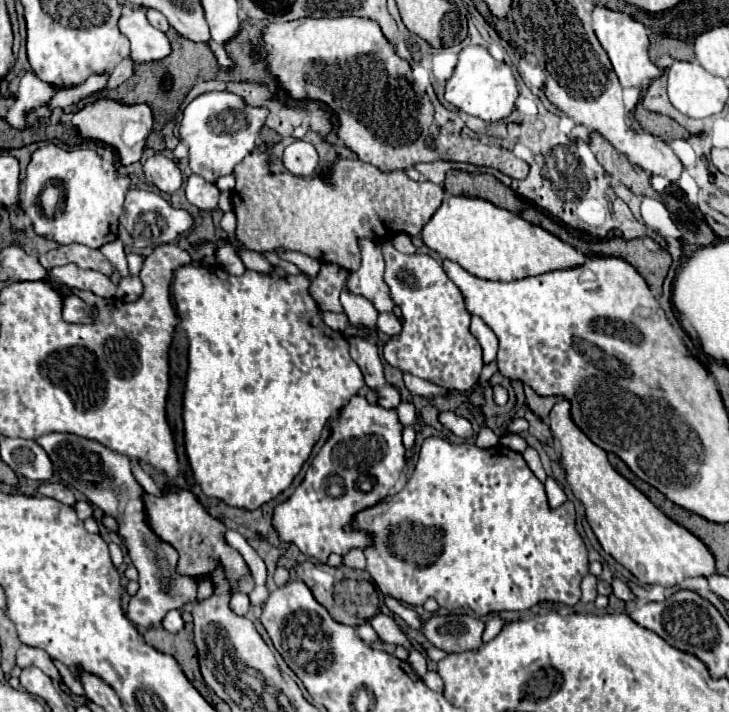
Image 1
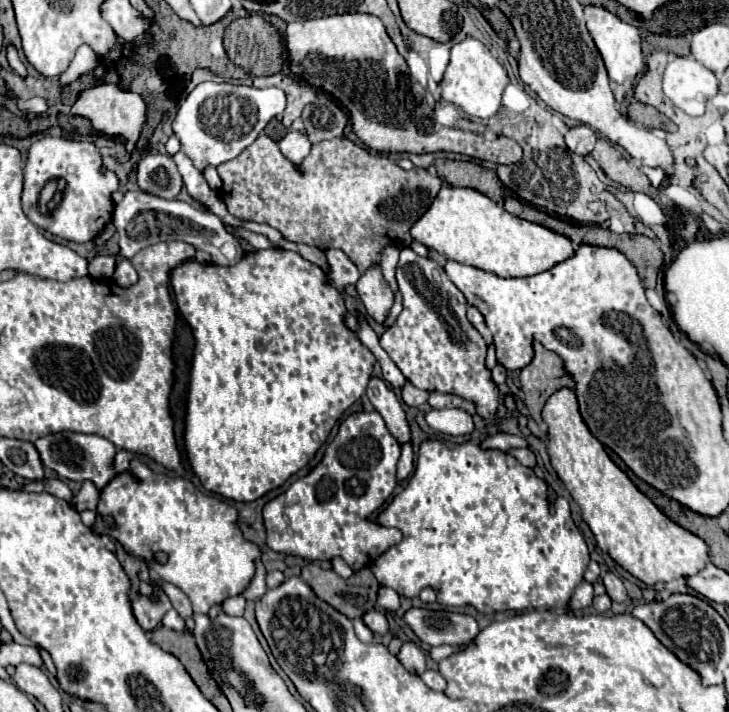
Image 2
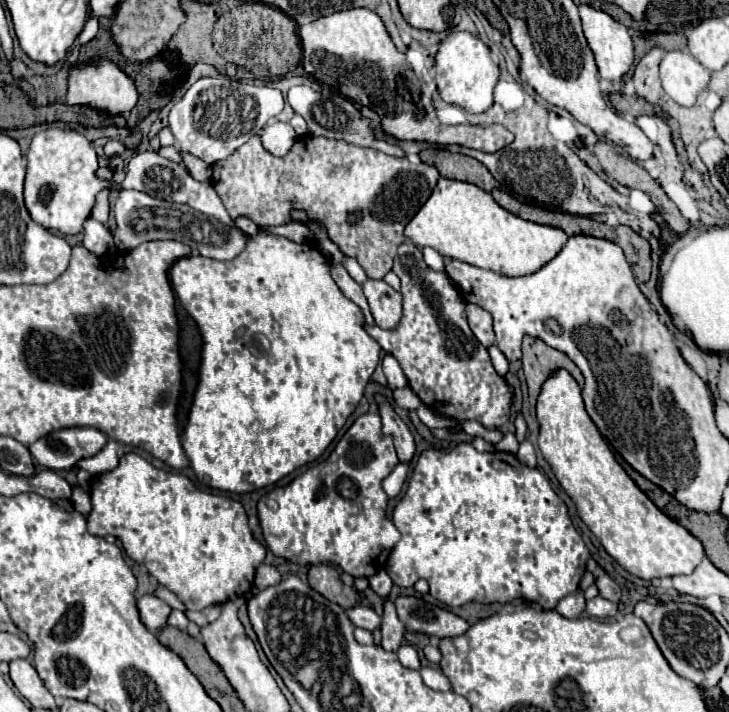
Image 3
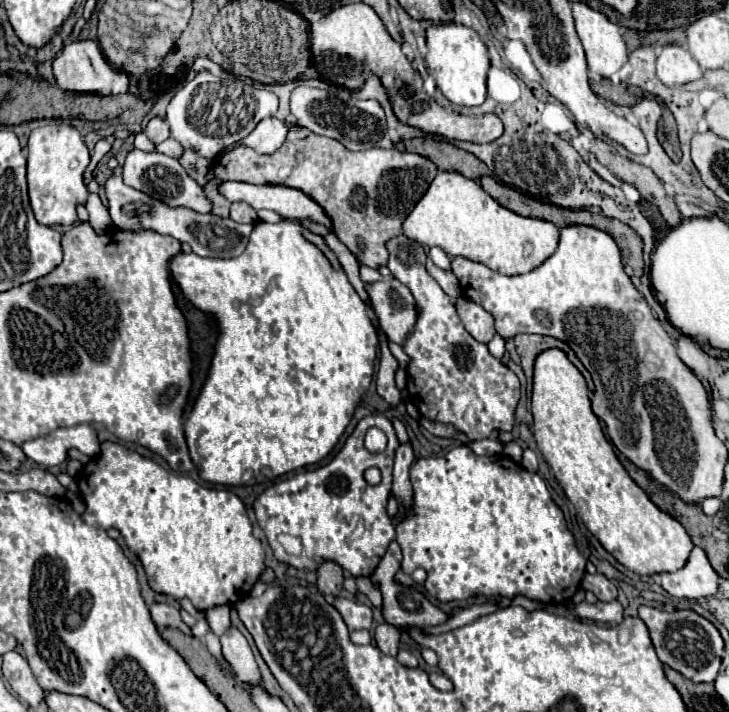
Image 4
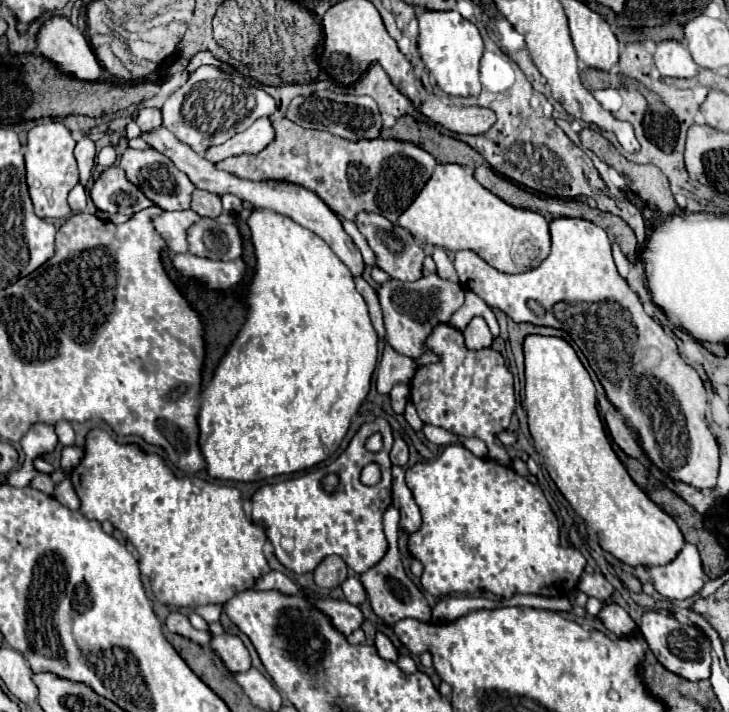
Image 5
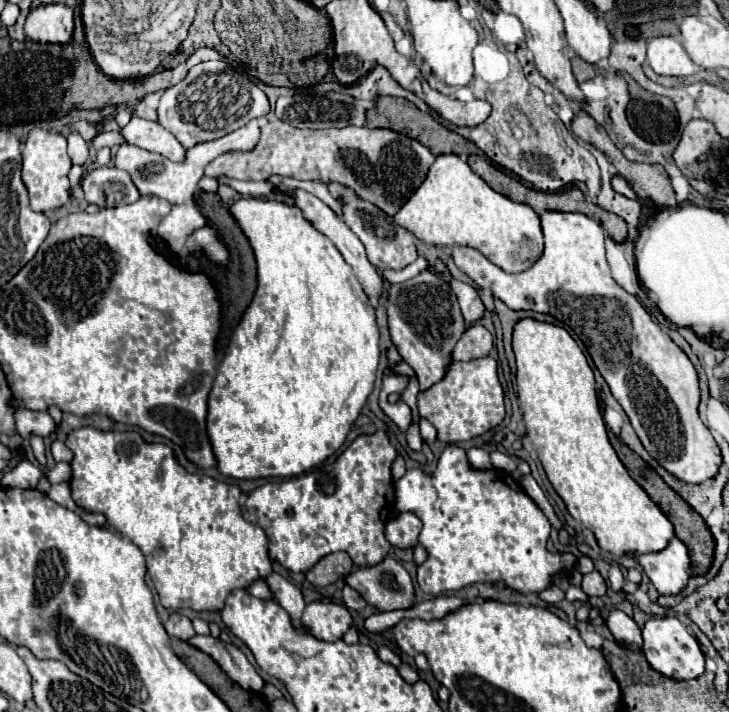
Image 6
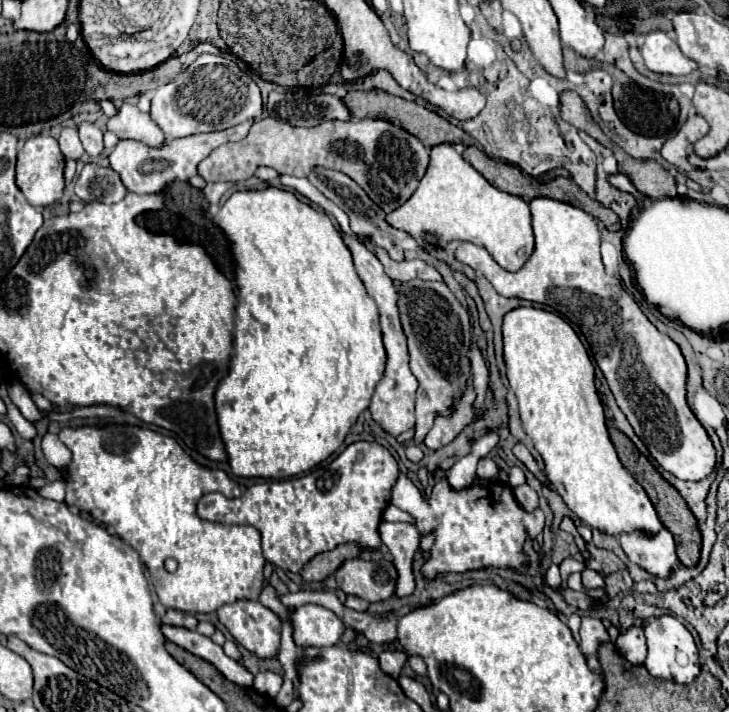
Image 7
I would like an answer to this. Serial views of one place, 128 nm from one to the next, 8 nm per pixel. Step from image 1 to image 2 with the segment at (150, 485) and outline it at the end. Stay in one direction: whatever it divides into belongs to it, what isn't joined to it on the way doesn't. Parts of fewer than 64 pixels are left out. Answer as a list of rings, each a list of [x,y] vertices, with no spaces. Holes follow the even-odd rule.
[[[118,450],[116,452],[116,470],[118,472],[130,472],[130,460],[134,454],[126,452],[126,450]]]

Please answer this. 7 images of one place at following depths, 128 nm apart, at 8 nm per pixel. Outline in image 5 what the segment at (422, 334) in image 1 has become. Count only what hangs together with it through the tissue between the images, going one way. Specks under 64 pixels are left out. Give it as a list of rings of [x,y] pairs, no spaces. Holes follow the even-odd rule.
[[[362,212],[356,218],[356,226],[358,230],[366,236],[370,248],[376,252],[378,258],[378,266],[388,272],[392,278],[402,280],[402,282],[416,282],[422,278],[422,262],[424,262],[424,250],[416,244],[414,236],[400,228],[398,224],[388,222],[384,216],[376,216],[376,214],[366,214]],[[438,324],[438,326],[432,330],[432,334],[426,338],[426,350],[428,350],[428,352],[434,352],[434,354],[438,356],[438,362],[424,366],[424,370],[416,370],[416,374],[414,374],[412,382],[410,382],[410,400],[414,402],[414,406],[416,406],[416,410],[418,410],[420,420],[422,420],[424,424],[440,426],[440,428],[444,428],[444,430],[448,430],[448,432],[452,432],[452,434],[458,434],[458,436],[466,436],[466,438],[472,438],[472,436],[474,436],[474,438],[482,438],[482,440],[488,444],[488,450],[490,450],[490,452],[488,452],[488,456],[490,456],[492,460],[498,460],[500,464],[508,464],[508,466],[512,466],[508,452],[506,452],[502,446],[494,444],[496,434],[498,434],[498,432],[502,432],[502,430],[506,430],[506,428],[510,426],[510,418],[512,418],[514,408],[516,408],[516,398],[514,398],[514,376],[512,376],[512,372],[506,368],[502,354],[500,354],[500,352],[496,352],[494,348],[468,350],[468,348],[466,348],[466,344],[464,344],[464,336],[462,336],[462,332],[460,332],[458,328],[454,328],[454,326],[450,326],[450,324]]]

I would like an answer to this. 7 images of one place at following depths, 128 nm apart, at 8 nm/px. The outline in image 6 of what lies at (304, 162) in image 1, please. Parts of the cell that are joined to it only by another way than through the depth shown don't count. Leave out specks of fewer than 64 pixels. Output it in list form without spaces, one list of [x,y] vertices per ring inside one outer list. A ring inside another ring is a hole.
[[[250,120],[244,128],[238,128],[236,132],[230,132],[228,136],[224,136],[220,140],[204,142],[204,144],[198,144],[198,146],[190,148],[188,158],[186,158],[184,164],[176,164],[176,162],[172,162],[172,160],[168,160],[168,158],[164,158],[160,154],[148,152],[144,148],[132,146],[132,144],[122,144],[118,148],[114,164],[116,164],[116,168],[126,170],[130,174],[132,182],[136,184],[136,188],[140,190],[142,196],[158,196],[158,198],[168,200],[170,204],[184,204],[184,202],[192,200],[194,192],[198,190],[198,182],[204,176],[206,164],[210,164],[214,158],[218,158],[218,156],[226,154],[226,152],[232,152],[232,150],[248,152],[258,144],[258,138],[260,138],[258,120]]]

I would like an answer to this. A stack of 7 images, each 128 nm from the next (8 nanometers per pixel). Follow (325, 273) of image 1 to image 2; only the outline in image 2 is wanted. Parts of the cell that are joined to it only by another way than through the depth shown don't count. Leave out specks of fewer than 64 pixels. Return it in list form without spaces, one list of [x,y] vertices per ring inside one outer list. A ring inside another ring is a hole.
[[[326,250],[326,260],[328,260],[326,282],[334,282],[334,288],[340,294],[344,294],[344,288],[360,278],[358,268],[340,250]]]

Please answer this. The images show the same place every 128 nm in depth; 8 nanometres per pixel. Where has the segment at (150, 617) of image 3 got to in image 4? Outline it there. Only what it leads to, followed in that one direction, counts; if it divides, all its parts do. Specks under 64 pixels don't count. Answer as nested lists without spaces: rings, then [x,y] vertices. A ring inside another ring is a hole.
[[[154,602],[154,604],[150,606],[150,614],[152,614],[152,622],[154,622],[156,626],[180,628],[182,632],[190,634],[190,628],[188,628],[188,626],[182,622],[178,608],[168,606],[168,604],[158,604],[158,602]]]

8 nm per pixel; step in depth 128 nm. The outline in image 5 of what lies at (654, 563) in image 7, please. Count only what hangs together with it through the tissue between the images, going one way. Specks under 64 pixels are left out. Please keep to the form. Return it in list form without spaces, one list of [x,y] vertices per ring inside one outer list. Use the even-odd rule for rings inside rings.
[[[686,544],[672,564],[652,566],[650,574],[654,588],[670,600],[690,598],[698,594],[706,582],[700,554],[694,544]]]

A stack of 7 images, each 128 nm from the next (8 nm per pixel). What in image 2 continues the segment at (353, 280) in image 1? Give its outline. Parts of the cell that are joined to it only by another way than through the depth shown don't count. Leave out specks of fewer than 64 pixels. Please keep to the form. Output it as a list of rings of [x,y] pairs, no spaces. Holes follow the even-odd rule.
[[[372,264],[362,276],[360,280],[354,284],[358,298],[364,302],[366,312],[376,320],[376,322],[384,322],[388,310],[394,304],[394,294],[388,286],[388,282],[382,276],[382,268],[380,264]]]

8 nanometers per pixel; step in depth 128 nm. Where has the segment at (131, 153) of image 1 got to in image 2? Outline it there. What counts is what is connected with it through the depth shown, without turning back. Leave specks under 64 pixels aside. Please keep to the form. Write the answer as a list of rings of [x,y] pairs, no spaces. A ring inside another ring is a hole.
[[[98,84],[94,88],[88,88],[80,92],[76,104],[72,106],[72,116],[82,116],[92,122],[92,128],[100,134],[114,136],[114,138],[124,138],[124,144],[128,152],[134,150],[142,126],[146,122],[146,104],[140,94],[132,94],[128,90],[120,90],[116,84]]]

